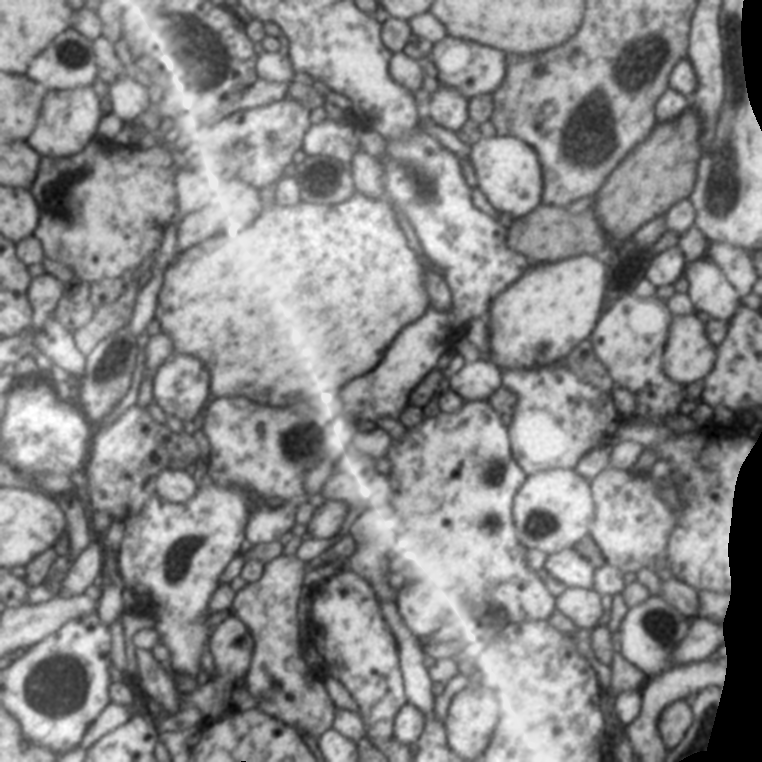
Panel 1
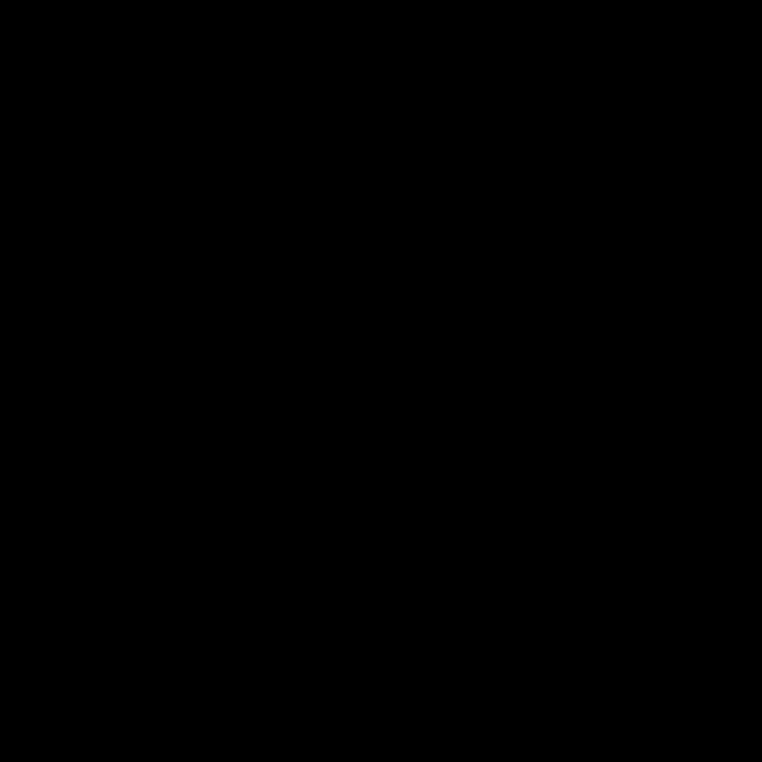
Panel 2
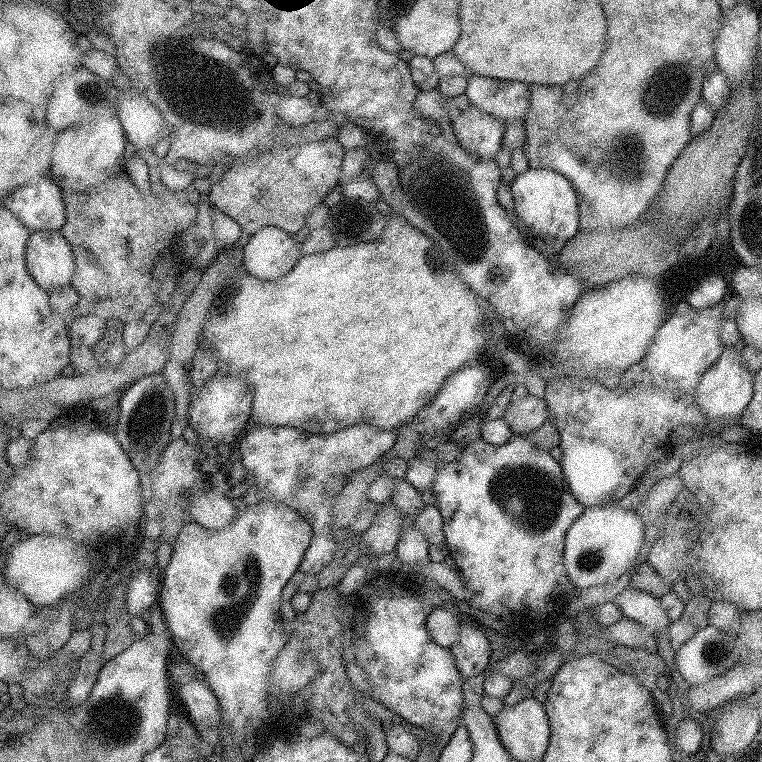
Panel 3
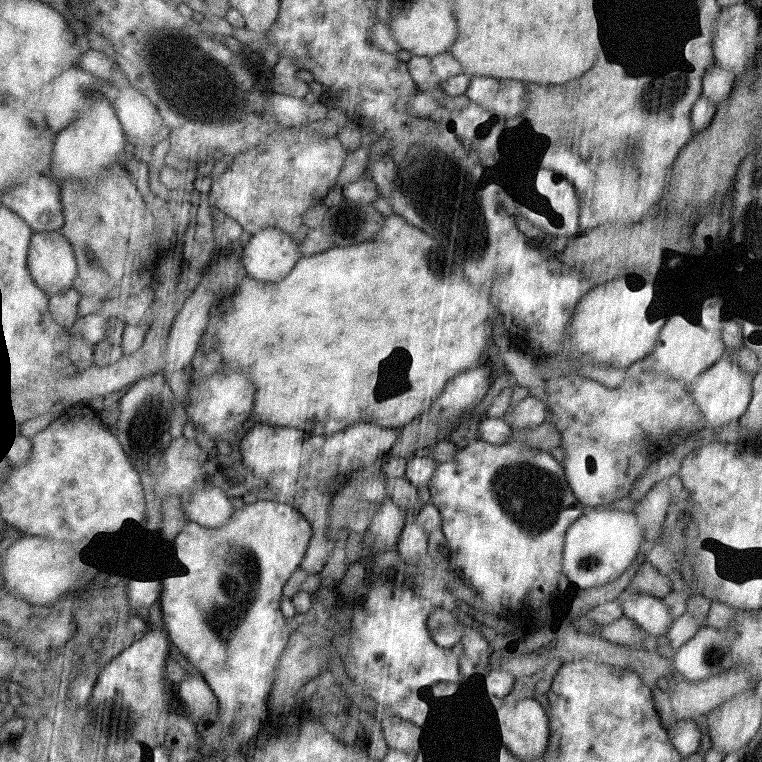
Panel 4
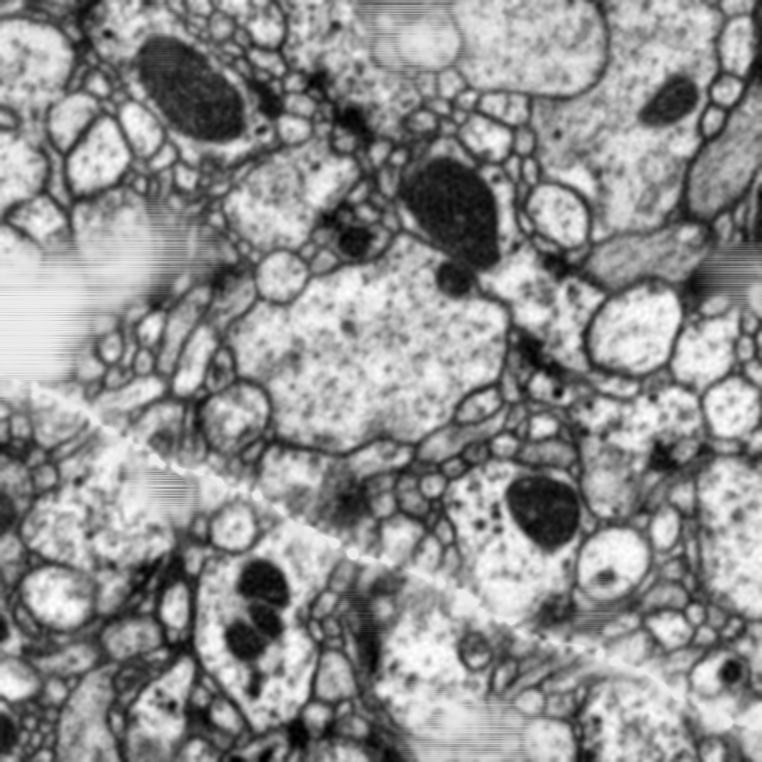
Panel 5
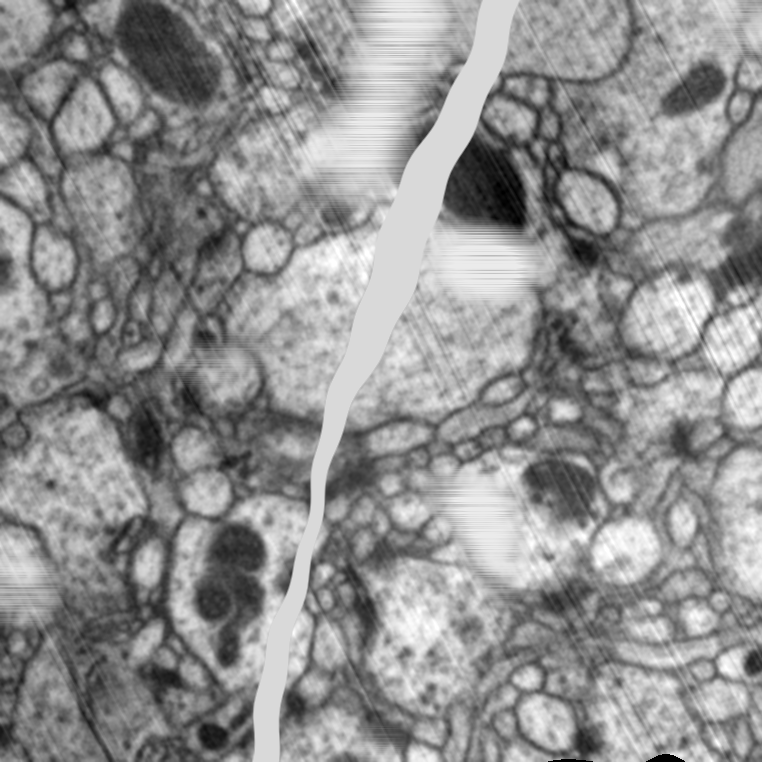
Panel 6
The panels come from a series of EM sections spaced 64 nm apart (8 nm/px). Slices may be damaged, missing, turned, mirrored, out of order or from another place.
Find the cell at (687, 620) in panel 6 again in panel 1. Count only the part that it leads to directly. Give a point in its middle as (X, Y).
(567, 567)

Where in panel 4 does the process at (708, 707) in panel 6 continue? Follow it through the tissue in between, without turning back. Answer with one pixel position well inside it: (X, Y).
(689, 699)

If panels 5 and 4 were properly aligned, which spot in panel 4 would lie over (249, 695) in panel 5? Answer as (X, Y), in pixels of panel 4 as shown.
(219, 670)

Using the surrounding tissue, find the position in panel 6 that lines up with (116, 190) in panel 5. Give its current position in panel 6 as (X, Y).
(102, 158)

